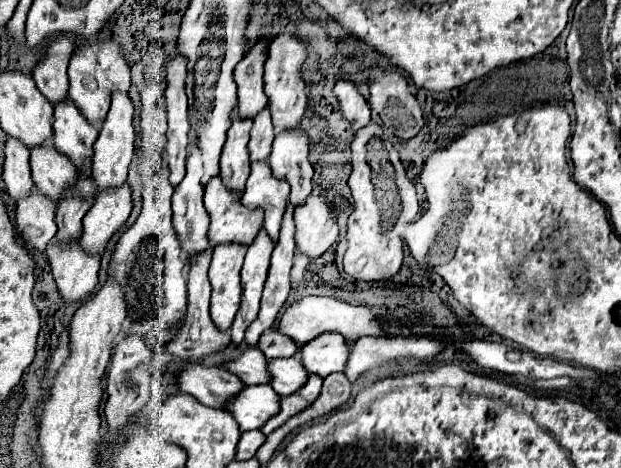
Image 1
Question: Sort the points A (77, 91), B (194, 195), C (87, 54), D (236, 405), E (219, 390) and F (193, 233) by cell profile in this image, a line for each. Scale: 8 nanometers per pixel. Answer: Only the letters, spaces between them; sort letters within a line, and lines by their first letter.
A C
B F
D
E

